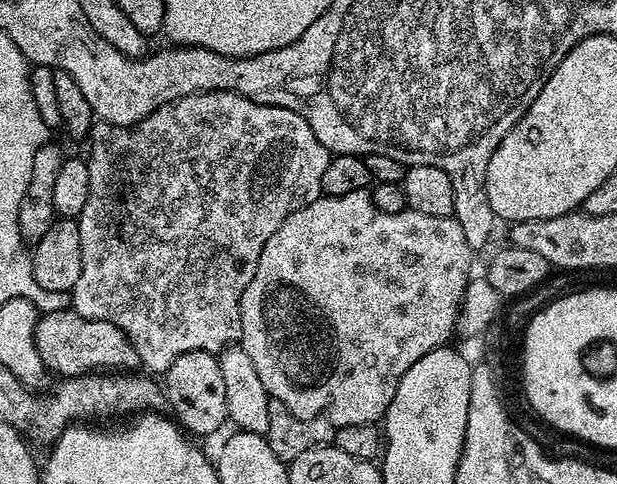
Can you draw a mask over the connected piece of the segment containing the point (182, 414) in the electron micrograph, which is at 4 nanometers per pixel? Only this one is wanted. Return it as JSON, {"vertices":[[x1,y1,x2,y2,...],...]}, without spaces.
{"vertices":[[204,350,180,354,180,358,176,358,164,373,164,400,168,408,170,404,173,419,187,433,198,437,220,431,222,423,225,425,228,420,228,393,217,355]]}

